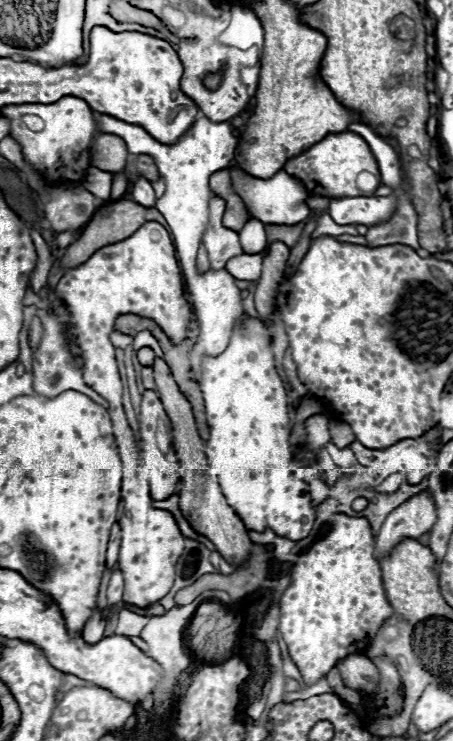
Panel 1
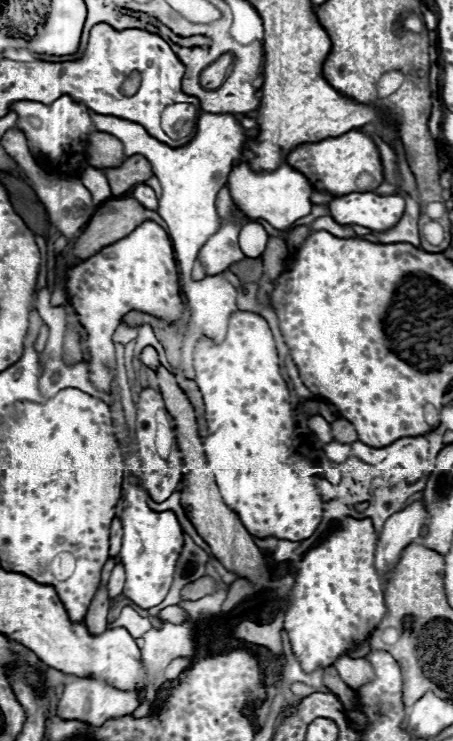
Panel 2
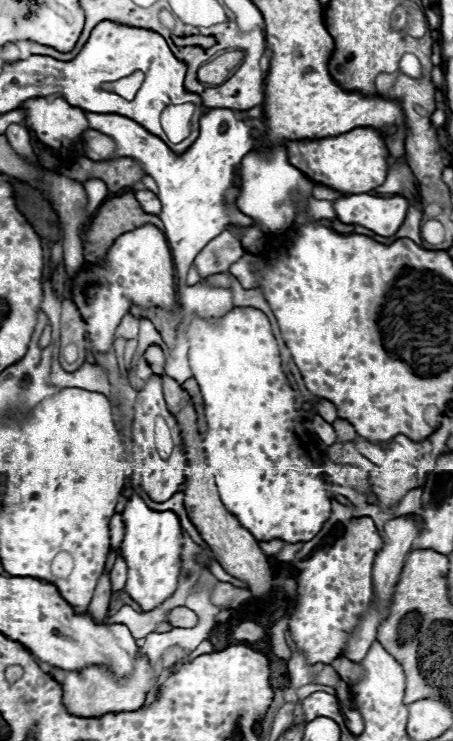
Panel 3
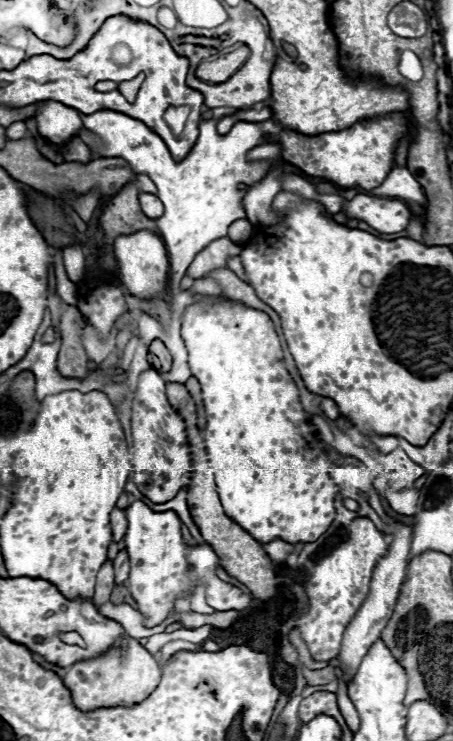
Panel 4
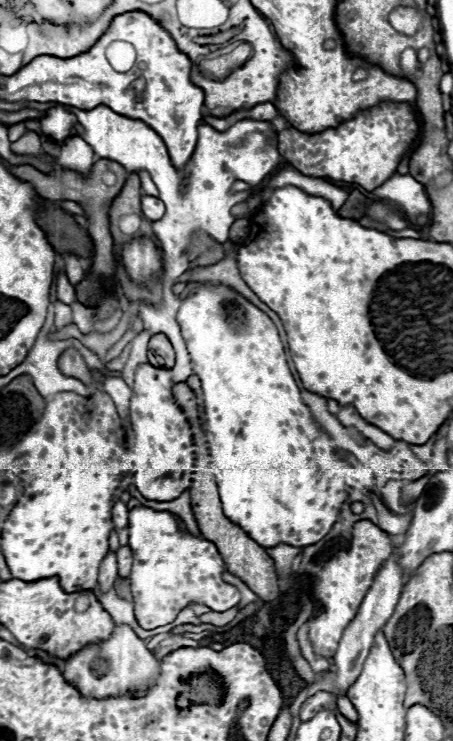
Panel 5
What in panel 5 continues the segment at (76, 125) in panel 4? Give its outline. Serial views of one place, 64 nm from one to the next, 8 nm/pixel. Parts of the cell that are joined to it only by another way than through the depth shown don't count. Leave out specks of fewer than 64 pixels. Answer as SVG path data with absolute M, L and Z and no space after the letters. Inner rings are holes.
M56 106L46 112L46 116L40 120L40 124L42 124L42 132L46 136L52 136L54 140L62 142L72 134L76 118L72 118L72 114L68 114L64 108Z

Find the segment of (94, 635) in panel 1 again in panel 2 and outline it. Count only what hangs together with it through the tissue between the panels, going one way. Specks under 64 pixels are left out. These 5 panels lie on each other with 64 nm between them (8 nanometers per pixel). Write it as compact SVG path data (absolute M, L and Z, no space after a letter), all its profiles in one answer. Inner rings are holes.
M100 586L94 594L94 600L90 602L90 608L88 608L88 614L84 618L86 626L90 632L94 634L100 634L106 630L106 614L108 614L108 608L110 608L110 598L108 598L108 588Z

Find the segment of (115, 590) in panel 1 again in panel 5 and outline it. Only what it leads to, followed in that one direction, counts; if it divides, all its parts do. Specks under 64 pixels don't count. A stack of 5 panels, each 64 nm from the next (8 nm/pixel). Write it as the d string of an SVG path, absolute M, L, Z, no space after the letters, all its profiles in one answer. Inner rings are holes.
M120 546L120 548L116 550L116 556L118 556L118 574L120 574L122 578L126 578L126 576L130 574L132 560L134 560L130 546Z

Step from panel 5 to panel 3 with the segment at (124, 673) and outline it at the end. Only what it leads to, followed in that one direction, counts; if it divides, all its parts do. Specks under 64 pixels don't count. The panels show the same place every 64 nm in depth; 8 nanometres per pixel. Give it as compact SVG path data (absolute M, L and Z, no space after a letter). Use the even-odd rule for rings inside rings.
M138 652L136 660L134 660L134 670L130 676L126 676L126 680L118 680L114 676L114 672L104 666L86 666L82 670L68 672L64 678L64 684L62 684L64 704L70 714L76 714L82 718L96 718L106 712L138 710L144 704L146 694L154 688L156 680L158 680L158 672L152 668L148 656Z

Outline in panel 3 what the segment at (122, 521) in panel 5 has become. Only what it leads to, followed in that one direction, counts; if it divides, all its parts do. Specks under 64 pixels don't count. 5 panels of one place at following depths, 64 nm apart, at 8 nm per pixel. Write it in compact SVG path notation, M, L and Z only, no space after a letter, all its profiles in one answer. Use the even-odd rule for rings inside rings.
M114 514L110 520L110 538L112 538L112 548L120 548L120 542L124 538L124 522L122 514Z

